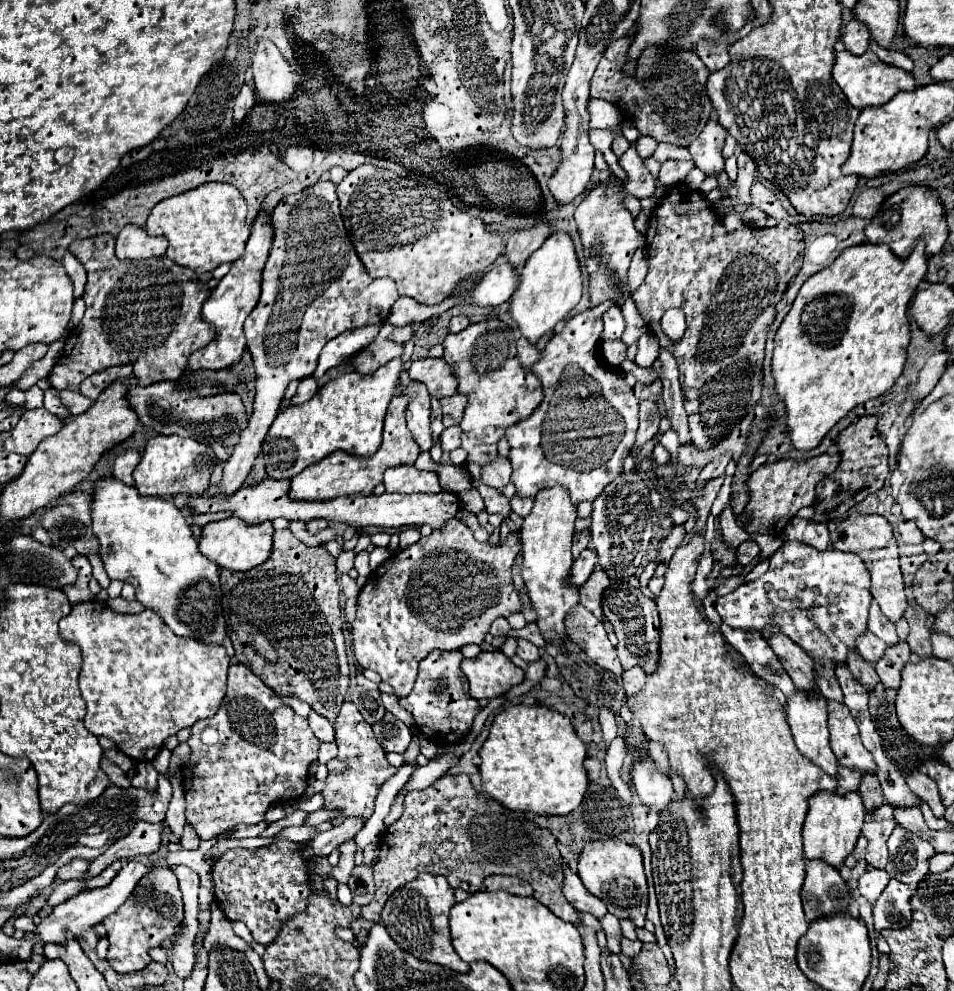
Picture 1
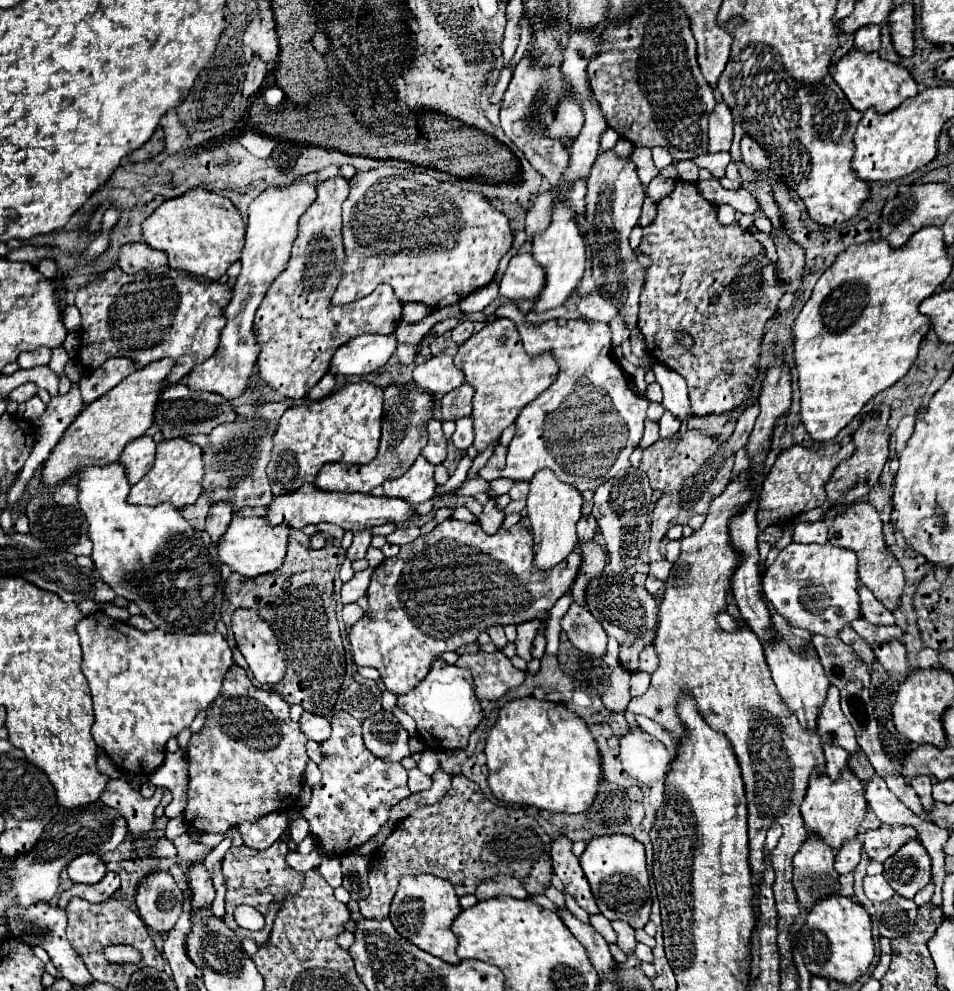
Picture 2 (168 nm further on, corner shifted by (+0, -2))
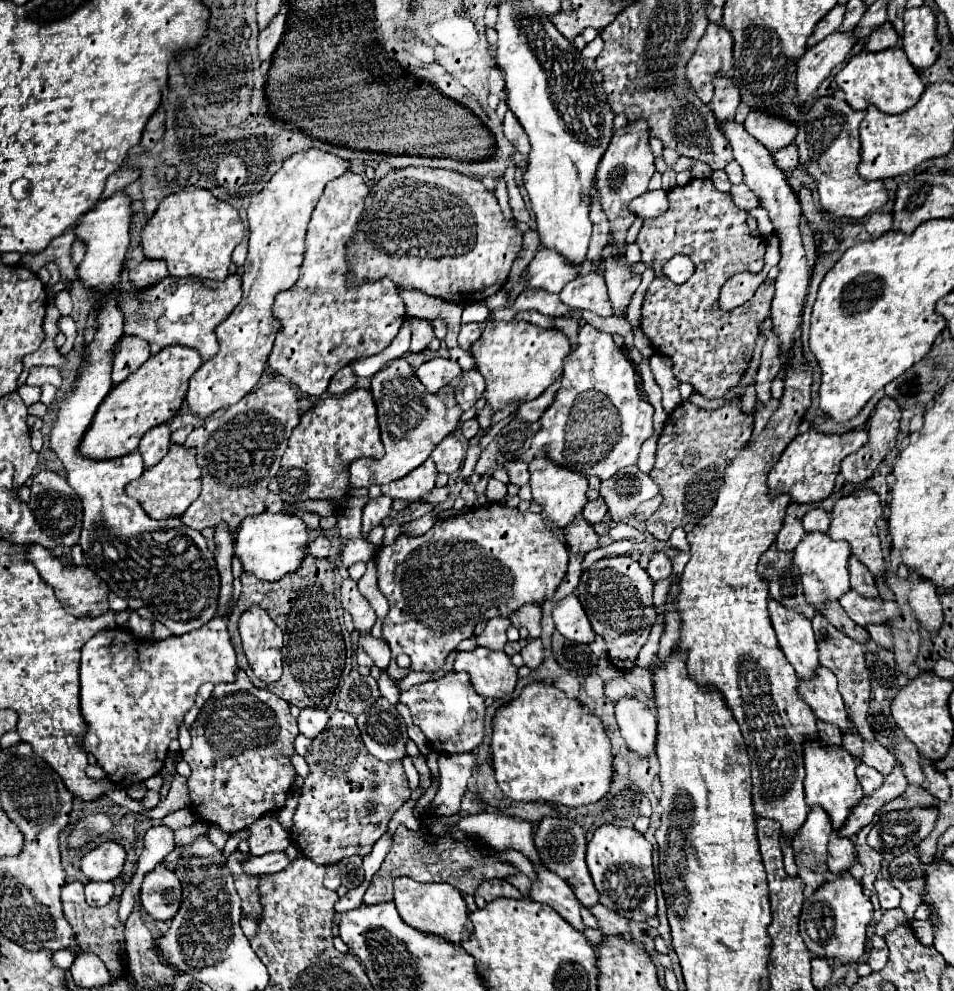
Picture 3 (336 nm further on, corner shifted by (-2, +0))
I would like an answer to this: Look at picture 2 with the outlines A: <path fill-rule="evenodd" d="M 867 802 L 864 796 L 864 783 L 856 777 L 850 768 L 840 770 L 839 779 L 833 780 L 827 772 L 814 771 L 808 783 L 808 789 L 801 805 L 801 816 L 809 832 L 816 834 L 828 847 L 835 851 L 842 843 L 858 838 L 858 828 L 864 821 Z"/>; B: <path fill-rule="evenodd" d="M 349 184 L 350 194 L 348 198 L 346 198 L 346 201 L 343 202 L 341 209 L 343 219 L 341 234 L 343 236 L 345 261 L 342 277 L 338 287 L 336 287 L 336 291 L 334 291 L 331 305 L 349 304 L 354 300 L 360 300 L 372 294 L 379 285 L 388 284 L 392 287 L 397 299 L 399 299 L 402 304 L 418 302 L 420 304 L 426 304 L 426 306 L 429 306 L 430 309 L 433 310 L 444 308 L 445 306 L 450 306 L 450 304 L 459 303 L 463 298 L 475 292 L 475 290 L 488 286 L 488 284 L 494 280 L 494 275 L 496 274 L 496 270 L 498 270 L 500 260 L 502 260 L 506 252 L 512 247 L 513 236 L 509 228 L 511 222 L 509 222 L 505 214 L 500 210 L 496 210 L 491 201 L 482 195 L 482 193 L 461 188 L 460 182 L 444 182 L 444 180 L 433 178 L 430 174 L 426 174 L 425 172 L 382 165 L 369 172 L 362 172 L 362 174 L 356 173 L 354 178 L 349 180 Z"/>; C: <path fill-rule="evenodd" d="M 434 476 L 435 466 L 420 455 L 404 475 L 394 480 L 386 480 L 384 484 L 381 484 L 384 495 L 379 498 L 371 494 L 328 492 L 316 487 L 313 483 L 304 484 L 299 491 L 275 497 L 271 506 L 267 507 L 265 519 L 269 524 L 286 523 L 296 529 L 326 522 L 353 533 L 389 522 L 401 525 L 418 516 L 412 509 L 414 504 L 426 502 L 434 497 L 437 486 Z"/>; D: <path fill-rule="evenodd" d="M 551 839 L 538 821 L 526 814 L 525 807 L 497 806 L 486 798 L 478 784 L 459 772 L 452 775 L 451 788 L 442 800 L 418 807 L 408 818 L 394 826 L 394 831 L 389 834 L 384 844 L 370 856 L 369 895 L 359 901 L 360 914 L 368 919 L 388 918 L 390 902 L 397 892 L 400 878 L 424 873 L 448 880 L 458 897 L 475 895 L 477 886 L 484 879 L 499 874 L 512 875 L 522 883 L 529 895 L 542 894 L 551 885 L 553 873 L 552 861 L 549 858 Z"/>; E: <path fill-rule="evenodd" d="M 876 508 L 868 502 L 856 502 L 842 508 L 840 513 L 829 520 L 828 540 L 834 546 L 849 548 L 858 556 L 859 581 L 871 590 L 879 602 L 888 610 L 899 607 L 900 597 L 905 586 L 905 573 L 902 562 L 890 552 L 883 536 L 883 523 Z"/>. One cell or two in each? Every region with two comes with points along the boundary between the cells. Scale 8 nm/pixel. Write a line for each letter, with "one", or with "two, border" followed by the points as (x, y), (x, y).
A: one
B: one
C: two, border (383, 496), (401, 498), (412, 505)
D: one
E: one

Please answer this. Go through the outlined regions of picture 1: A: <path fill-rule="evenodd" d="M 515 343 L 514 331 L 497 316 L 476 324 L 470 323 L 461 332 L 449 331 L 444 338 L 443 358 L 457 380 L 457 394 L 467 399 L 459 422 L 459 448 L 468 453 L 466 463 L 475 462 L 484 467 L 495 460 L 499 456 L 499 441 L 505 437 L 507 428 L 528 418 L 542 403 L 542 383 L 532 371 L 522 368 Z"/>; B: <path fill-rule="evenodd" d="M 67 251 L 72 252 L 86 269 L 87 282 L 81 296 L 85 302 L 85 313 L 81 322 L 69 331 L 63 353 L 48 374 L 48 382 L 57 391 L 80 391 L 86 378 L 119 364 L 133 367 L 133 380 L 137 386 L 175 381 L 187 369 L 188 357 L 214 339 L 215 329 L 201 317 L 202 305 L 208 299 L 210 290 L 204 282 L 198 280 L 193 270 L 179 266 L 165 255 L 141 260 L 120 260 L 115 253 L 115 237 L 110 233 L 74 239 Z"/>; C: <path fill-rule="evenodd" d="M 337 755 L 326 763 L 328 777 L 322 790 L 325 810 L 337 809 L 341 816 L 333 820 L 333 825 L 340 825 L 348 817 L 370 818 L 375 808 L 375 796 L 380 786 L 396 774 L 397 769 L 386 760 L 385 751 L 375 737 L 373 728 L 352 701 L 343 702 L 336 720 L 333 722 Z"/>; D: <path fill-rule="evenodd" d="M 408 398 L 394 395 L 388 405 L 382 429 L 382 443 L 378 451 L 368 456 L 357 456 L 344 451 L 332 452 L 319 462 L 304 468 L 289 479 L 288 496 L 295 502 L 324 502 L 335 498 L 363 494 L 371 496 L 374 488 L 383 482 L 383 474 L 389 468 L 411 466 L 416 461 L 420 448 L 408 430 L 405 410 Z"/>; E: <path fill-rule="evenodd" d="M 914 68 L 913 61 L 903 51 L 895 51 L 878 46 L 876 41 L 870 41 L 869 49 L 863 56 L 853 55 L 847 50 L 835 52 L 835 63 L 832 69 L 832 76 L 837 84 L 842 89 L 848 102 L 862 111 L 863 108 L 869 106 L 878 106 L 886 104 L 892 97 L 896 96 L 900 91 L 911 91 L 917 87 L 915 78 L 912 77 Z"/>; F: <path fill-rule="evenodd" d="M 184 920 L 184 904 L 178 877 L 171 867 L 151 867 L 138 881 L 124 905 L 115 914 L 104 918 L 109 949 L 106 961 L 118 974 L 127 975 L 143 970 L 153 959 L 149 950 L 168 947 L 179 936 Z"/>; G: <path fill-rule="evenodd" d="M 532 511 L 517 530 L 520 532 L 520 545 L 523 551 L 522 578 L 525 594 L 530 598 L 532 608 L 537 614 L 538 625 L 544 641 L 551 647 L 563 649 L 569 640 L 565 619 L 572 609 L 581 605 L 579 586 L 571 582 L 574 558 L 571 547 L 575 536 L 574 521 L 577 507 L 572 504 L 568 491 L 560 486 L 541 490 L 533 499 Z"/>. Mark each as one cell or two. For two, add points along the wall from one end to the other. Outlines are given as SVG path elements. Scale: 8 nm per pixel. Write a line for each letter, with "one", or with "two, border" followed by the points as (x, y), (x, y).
A: one
B: one
C: one
D: one
E: two, border (869, 49), (882, 61), (905, 69), (910, 73)
F: one
G: one

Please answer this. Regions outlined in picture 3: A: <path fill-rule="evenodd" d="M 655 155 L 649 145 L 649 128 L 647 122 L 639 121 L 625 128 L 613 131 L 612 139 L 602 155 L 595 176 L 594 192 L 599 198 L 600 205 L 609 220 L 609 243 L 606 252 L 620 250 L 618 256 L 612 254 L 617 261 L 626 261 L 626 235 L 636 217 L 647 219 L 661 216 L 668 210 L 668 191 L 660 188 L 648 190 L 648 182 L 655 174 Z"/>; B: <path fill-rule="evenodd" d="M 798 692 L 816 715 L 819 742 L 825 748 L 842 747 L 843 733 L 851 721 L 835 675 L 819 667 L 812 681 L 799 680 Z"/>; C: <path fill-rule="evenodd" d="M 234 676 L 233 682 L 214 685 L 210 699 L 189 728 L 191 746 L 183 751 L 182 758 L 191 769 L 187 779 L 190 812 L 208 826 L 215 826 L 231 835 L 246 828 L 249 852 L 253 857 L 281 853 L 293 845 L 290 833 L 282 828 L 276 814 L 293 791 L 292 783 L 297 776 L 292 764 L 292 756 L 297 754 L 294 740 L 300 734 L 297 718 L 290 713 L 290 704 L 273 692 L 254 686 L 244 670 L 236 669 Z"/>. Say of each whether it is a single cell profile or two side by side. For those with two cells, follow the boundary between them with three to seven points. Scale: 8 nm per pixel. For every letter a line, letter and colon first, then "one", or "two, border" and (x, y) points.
A: two, border (647, 189), (645, 192), (637, 195), (628, 205), (629, 209), (637, 216)
B: two, border (817, 721), (821, 720), (826, 723), (832, 723), (842, 733)
C: two, border (275, 814), (268, 812), (244, 827)

